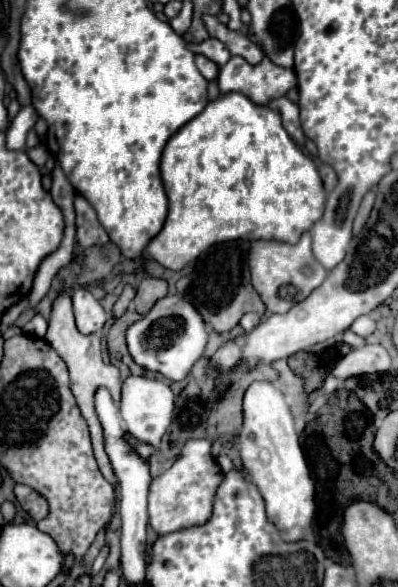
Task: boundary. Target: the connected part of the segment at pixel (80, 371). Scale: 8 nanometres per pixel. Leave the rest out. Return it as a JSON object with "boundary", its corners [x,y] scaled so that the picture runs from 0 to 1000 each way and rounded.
{"boundary":[[[161,492],[146,499],[146,506],[131,516],[131,533],[126,533],[126,543],[121,543],[121,564],[111,571],[111,581],[131,595],[141,595],[141,601],[161,612],[161,618],[166,618],[166,625],[176,632],[176,666],[191,676],[191,687],[196,687],[196,693],[206,700],[206,710],[216,714],[216,721],[226,727],[231,761],[236,761],[236,779],[246,785],[246,796],[251,796],[266,819],[291,823],[276,782],[271,782],[271,775],[261,768],[261,741],[256,741],[251,717],[241,714],[241,697],[236,697],[236,687],[231,687],[231,673],[241,670],[241,659],[271,659],[271,666],[281,670],[281,680],[296,687],[302,683],[302,656],[307,656],[302,632],[281,618],[256,615],[256,591],[251,591],[251,574],[246,571],[236,571],[236,567],[206,571],[191,560],[186,537],[181,537],[181,509]]]}

